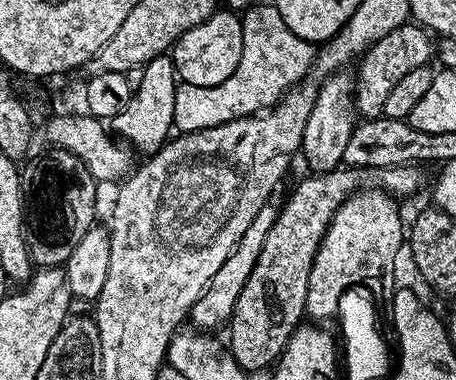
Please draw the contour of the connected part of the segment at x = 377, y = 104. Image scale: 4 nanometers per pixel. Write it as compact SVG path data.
M409 22L398 26L398 30L390 30L386 38L374 42L372 47L359 59L360 69L354 72L354 107L363 119L375 120L384 115L386 98L390 90L410 70L425 67L428 59L434 56L434 40L420 24Z

